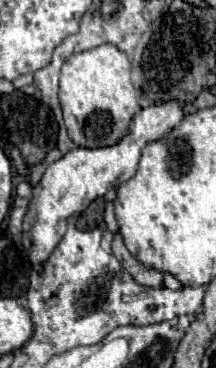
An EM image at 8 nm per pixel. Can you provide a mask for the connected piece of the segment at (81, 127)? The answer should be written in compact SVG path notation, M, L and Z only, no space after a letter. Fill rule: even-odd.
M112 44L70 56L60 72L58 98L70 140L84 148L114 146L128 134L130 120L140 110L136 88L130 80L130 60Z

